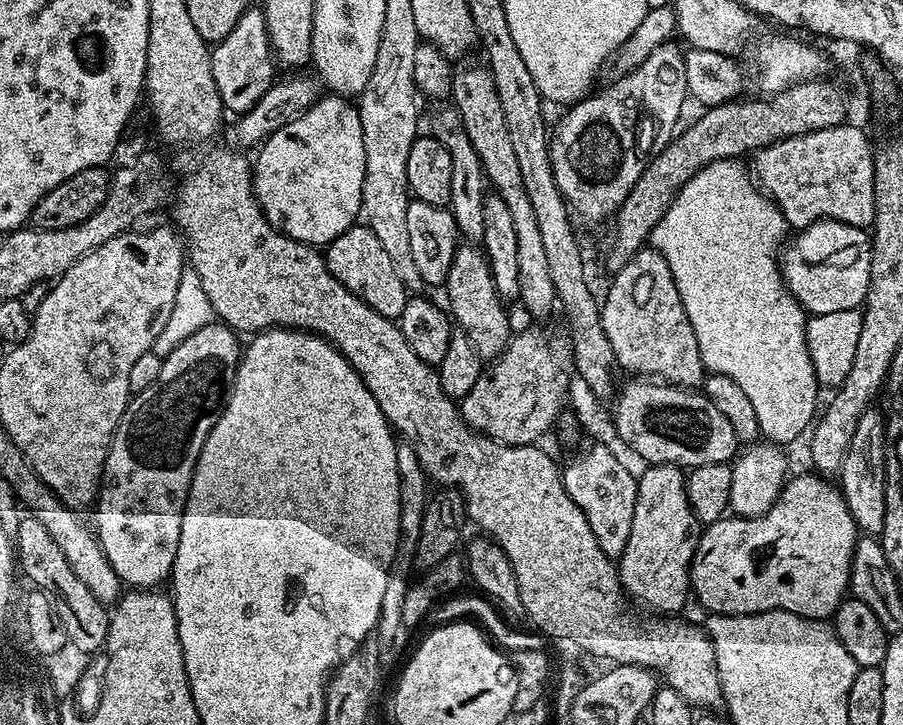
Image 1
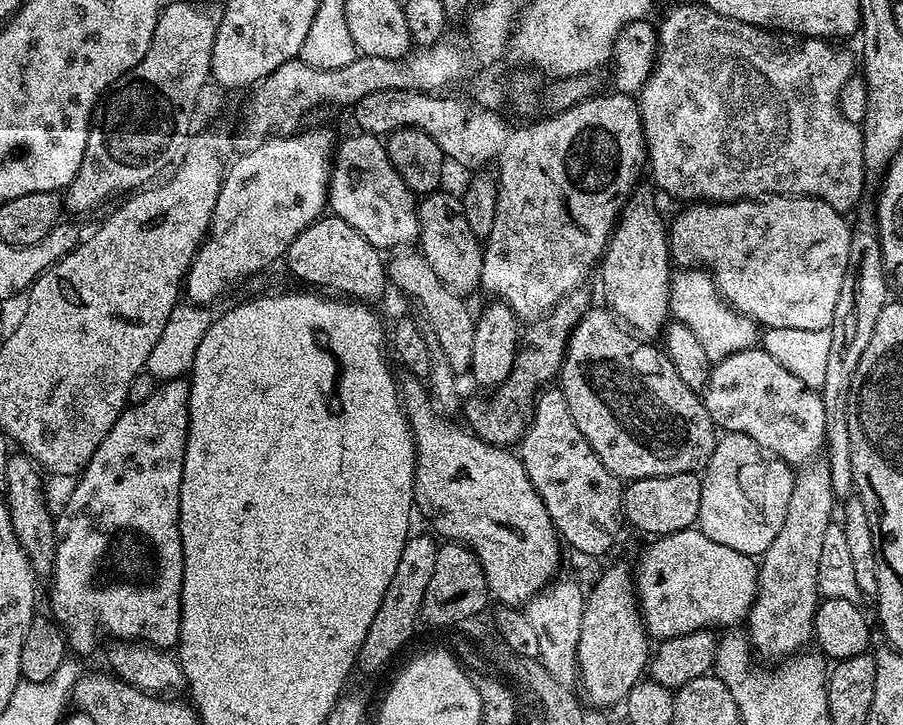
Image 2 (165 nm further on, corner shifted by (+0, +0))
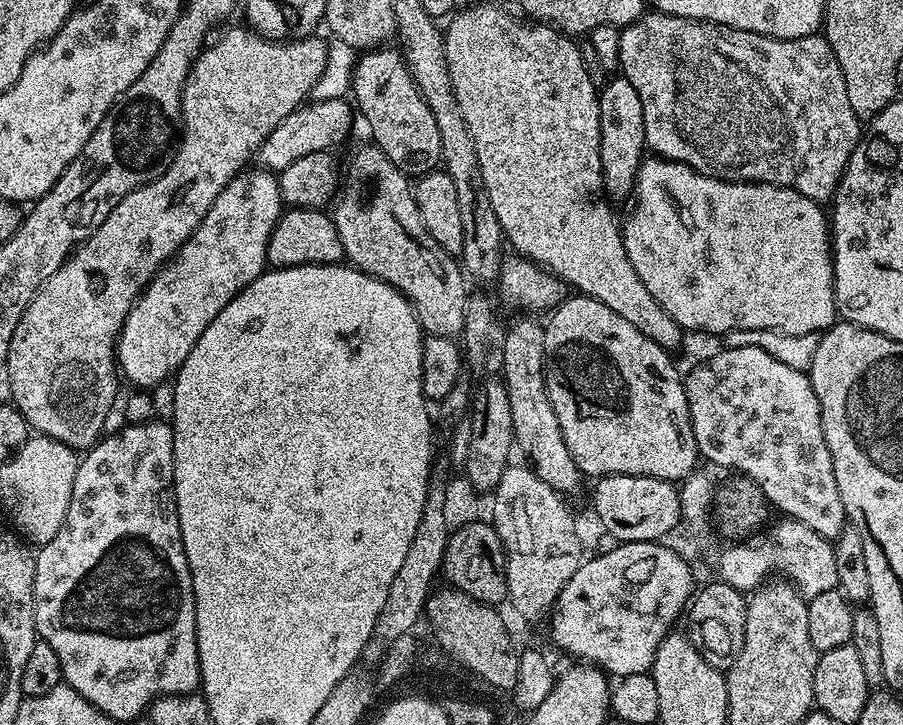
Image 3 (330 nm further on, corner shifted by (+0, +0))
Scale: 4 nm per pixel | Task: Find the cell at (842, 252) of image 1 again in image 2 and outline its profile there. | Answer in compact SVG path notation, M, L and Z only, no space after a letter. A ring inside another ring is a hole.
M768 196L767 198L745 198L727 202L692 202L687 205L685 212L676 216L668 228L668 250L681 269L703 266L716 282L720 295L732 305L736 311L749 316L757 325L764 328L785 328L786 330L822 330L831 329L832 319L836 316L836 307L840 304L840 295L844 292L844 284L848 280L847 259L850 258L850 242L852 229L849 221L834 206L809 196Z

